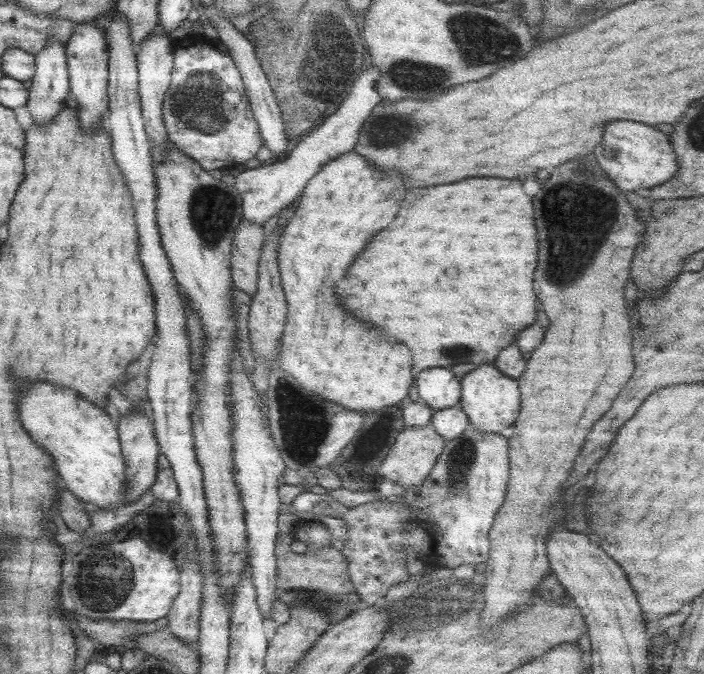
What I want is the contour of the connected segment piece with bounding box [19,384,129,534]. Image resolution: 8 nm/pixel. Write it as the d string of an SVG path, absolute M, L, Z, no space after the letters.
M33 384L23 390L23 396L19 398L19 420L29 436L53 458L59 486L65 488L59 492L57 512L67 530L79 534L89 532L91 512L89 506L83 504L103 510L117 510L129 504L117 424L109 420L101 408L81 400L73 390L55 390L49 384Z

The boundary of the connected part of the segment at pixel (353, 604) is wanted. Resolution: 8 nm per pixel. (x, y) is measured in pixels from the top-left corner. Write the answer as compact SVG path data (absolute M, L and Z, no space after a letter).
M279 534L277 536L277 542L275 542L275 556L277 556L277 590L275 590L275 596L279 602L283 602L289 612L293 606L309 606L309 608L315 608L317 612L321 612L327 620L329 620L329 626L345 620L347 616L351 616L353 612L361 610L361 600L349 580L349 574L347 574L347 558L337 550L337 548L325 548L325 550L319 550L319 552L305 552L305 554L293 554L289 550L289 542L291 542L291 534Z

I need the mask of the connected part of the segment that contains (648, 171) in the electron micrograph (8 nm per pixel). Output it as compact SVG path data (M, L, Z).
M609 122L603 130L603 140L593 148L593 156L599 168L619 186L621 192L633 192L635 188L653 188L675 178L679 164L677 154L665 134L639 122Z

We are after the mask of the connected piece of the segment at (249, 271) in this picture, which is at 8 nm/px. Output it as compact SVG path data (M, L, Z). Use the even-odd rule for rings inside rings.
M241 220L231 246L231 284L249 298L257 292L259 258L263 248L263 228Z

